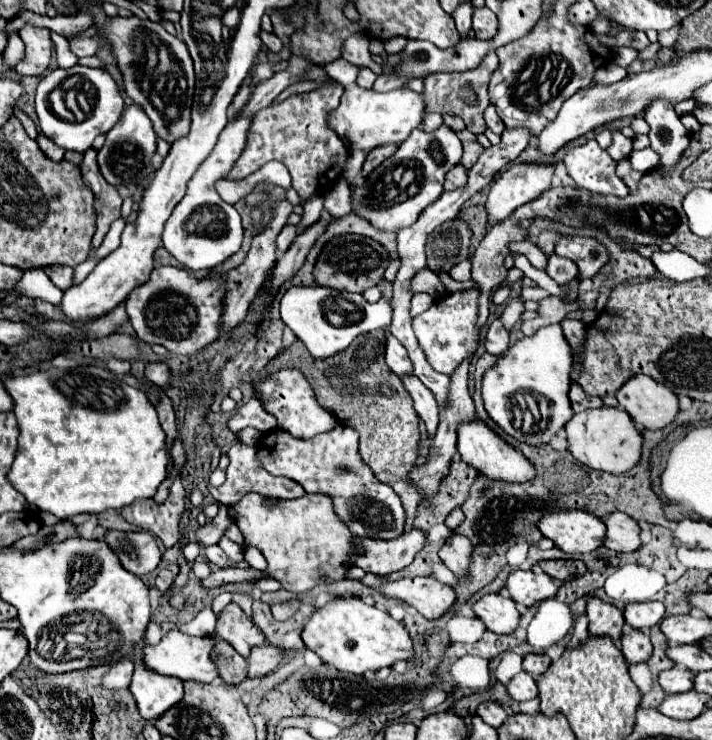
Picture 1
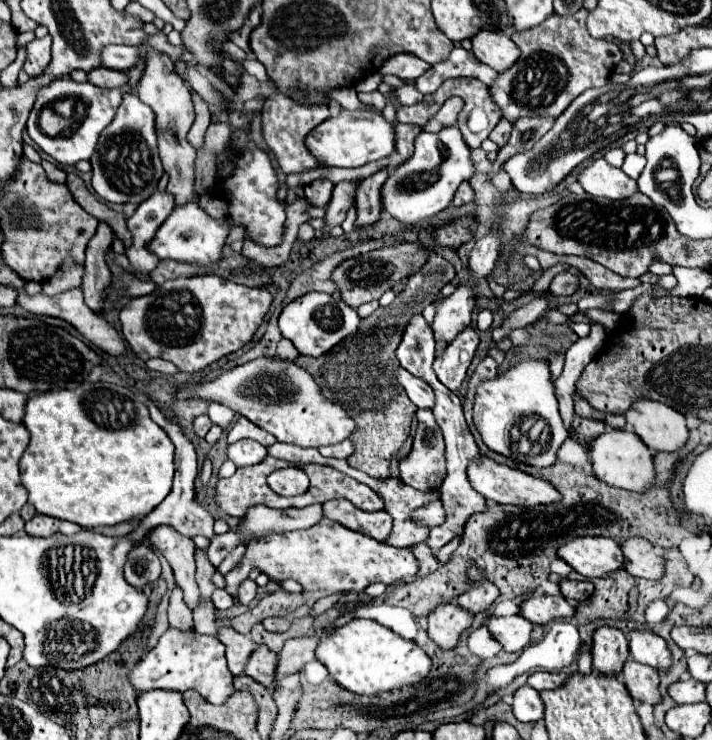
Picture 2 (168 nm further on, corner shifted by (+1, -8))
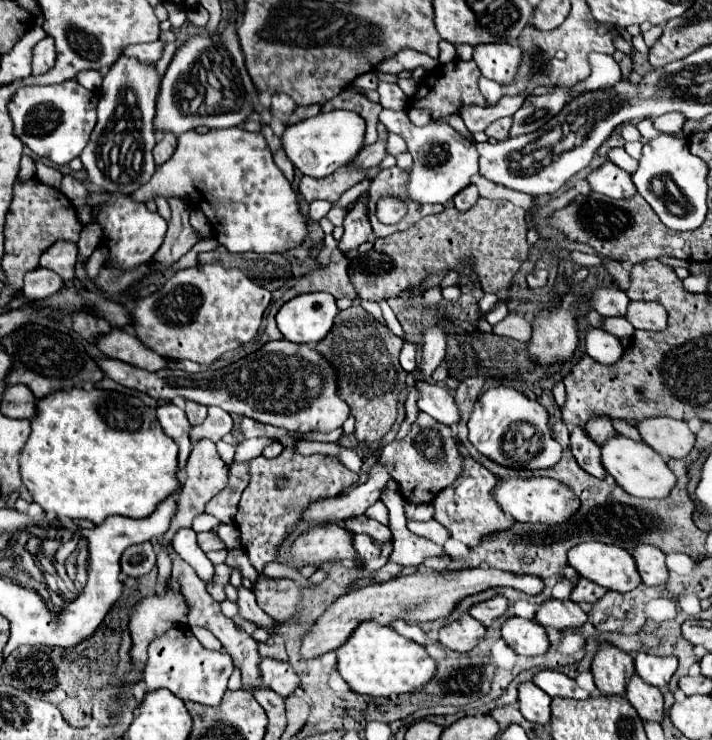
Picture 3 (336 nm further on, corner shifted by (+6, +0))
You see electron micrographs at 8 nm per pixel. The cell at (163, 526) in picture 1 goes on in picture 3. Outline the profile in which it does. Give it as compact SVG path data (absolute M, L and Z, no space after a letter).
M169 547L171 551L171 561L173 561L173 577L175 581L179 581L181 585L181 593L185 595L185 599L189 601L189 625L199 625L199 627L205 627L209 629L221 643L223 643L223 651L231 655L233 659L233 665L241 669L241 681L243 681L243 687L245 689L261 689L265 687L263 681L261 681L261 673L259 673L259 653L257 653L257 643L245 633L241 631L231 619L227 619L223 613L221 613L221 607L219 603L207 593L205 589L205 583L197 577L197 573L193 571L193 567L189 563L185 563L175 551L173 547Z

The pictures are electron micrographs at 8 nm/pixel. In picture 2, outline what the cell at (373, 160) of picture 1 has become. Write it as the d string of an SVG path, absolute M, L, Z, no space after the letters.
M380 169L374 175L370 175L358 183L358 193L356 193L358 221L356 221L356 227L372 225L380 219L380 213L382 213L380 187L386 181L386 177L388 177L388 169Z

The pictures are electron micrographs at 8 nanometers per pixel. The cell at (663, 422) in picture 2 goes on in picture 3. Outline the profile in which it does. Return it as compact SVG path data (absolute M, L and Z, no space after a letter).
M653 417L637 425L643 441L667 459L683 459L695 445L695 435L685 421L671 417Z

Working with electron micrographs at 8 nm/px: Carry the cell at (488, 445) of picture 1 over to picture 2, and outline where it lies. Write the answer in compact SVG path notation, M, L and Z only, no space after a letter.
M480 455L476 461L470 461L466 473L468 473L472 487L494 503L512 503L518 507L534 507L534 505L546 505L546 503L560 501L560 493L548 481L538 479L534 475L528 475L528 473L508 467L508 465L498 465L494 459L490 459L486 455Z

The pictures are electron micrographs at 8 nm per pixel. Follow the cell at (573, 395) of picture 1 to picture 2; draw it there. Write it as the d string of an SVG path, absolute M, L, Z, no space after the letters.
M574 415L572 427L578 433L578 443L584 447L584 445L588 445L588 441L592 437L600 435L606 429L606 423L604 421L594 421L594 419L582 419L582 417Z

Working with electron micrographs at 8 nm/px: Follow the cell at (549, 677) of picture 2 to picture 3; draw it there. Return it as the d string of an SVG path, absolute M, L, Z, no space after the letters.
M539 671L535 673L533 683L541 687L551 697L565 697L565 699L589 699L591 693L581 689L571 677L559 671Z

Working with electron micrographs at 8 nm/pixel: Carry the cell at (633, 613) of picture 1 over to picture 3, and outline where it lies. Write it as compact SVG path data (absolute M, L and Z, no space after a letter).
M637 653L635 669L637 669L637 675L645 683L655 685L655 687L665 687L677 669L677 659L675 657L655 657L651 653Z

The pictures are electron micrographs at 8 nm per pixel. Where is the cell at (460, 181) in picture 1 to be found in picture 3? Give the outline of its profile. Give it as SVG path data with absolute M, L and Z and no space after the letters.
M469 185L469 187L465 187L461 193L457 193L457 195L453 197L453 203L455 203L455 207L457 207L459 211L469 211L469 209L477 203L477 199L479 199L477 187L475 187L475 185Z

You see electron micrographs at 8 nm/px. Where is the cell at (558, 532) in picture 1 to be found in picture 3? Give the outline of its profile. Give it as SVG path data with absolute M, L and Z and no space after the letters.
M581 543L569 551L569 565L585 579L599 583L607 591L629 593L639 583L633 557L615 545L605 543Z

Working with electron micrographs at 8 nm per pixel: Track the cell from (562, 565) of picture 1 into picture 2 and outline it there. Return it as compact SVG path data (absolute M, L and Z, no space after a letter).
M560 579L560 591L568 601L584 601L594 593L594 585L586 581L572 581L572 579Z

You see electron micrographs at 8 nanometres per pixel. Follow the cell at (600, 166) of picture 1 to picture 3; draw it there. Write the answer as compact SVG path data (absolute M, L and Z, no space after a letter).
M609 161L603 163L599 169L591 171L587 181L595 193L603 193L603 195L613 197L613 199L633 197L637 193L635 185L631 181L631 175Z

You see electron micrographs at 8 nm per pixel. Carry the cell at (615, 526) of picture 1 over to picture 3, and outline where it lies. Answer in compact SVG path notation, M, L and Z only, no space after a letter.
M637 545L633 557L645 585L659 587L667 583L669 573L665 567L665 553L661 549L653 545Z

